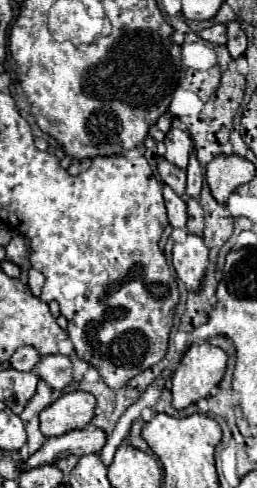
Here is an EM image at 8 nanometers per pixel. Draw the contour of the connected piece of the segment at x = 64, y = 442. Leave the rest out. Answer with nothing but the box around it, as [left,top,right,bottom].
[22,427,106,469]

